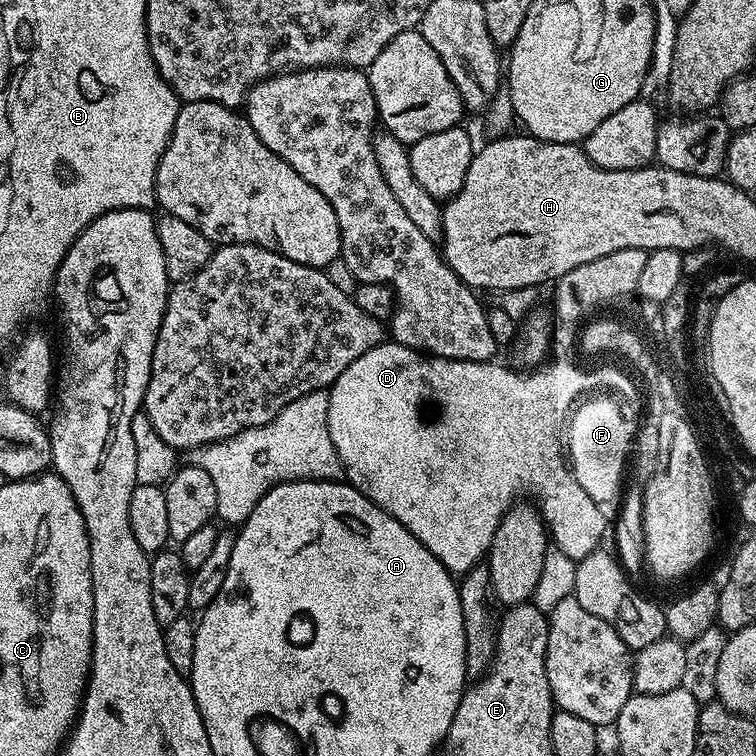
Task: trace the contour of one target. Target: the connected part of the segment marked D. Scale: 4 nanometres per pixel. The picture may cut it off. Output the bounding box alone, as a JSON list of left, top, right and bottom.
[328,342,625,574]

